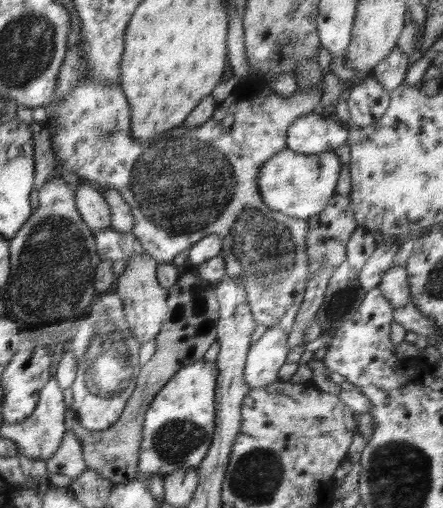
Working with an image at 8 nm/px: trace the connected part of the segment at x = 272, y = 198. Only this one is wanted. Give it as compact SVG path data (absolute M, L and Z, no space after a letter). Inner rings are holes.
M286 148L262 164L258 186L262 201L268 208L295 219L316 216L336 193L341 162L334 151L320 154L300 154Z

